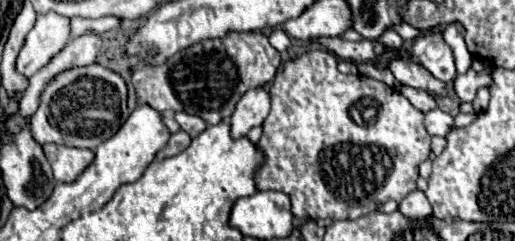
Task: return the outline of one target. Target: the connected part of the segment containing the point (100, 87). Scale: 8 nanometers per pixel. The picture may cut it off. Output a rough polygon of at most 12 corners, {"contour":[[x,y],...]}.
{"contour":[[66,69],[32,115],[40,145],[94,151],[128,119],[128,85]]}

